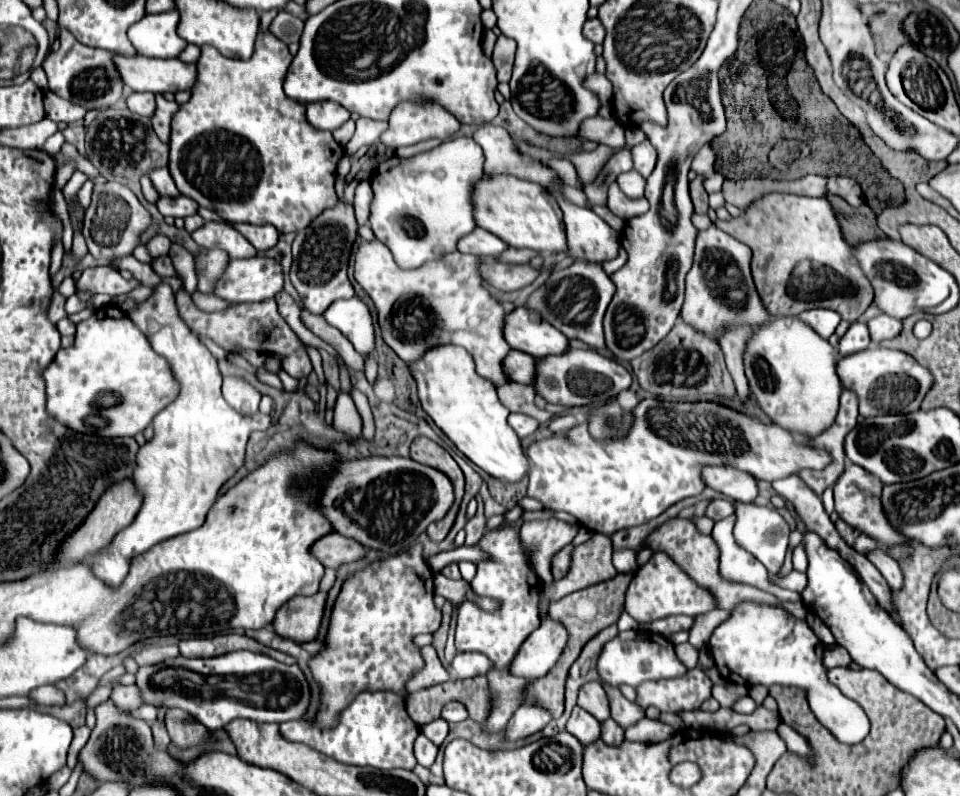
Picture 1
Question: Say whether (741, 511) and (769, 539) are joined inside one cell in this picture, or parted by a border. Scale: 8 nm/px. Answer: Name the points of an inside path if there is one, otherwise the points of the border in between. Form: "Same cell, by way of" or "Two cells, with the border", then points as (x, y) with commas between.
Same cell, by way of (756, 536)

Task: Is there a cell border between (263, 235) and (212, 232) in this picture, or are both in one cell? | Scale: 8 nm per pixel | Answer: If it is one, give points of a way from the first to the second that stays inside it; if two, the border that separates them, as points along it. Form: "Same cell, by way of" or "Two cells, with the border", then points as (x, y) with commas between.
Two cells, with the border (231, 223), (260, 254)

